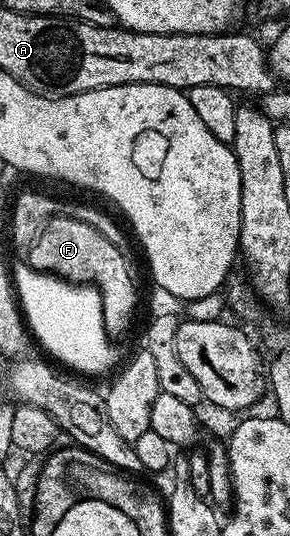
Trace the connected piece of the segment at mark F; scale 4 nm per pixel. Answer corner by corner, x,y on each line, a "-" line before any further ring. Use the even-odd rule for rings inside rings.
55,214
48,220
46,227
39,233
38,238
28,250
28,262
38,271
57,275
60,279
69,279
71,283
84,283
97,287
102,298
102,312
106,332
112,337
122,335
130,327
134,319
134,310
138,307
138,291
134,288
134,275
126,264
124,251
117,248
108,238
104,237
102,229
85,223
82,219
73,219
70,215

